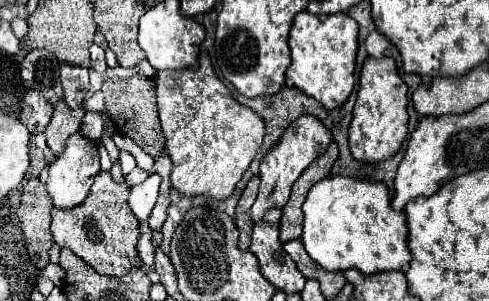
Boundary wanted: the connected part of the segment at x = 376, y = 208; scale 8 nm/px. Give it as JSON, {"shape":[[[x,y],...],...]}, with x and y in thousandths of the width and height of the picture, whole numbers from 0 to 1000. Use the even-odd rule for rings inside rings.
{"shape":[[[667,585],[646,605],[618,684],[618,811],[634,857],[667,897],[691,904],[732,890],[740,910],[777,897],[826,897],[838,870],[830,817],[830,718],[810,704],[785,605],[728,598],[712,585]]]}

